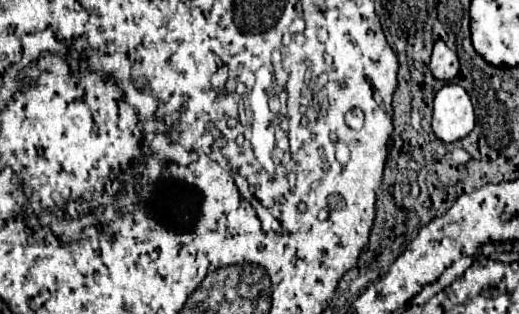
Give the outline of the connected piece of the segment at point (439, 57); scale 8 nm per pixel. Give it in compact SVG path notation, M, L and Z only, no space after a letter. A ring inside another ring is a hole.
M438 40L438 42L434 44L430 70L432 70L434 78L444 80L444 82L452 80L452 78L458 74L458 56L456 56L442 40Z

